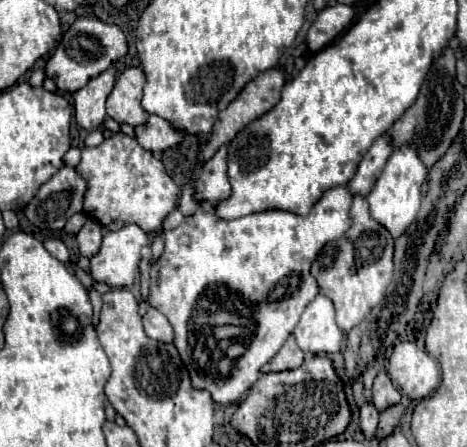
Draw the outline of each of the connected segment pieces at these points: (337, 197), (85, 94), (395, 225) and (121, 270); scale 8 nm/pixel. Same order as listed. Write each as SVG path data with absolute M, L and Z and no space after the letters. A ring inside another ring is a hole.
M341 186L341 188L327 190L305 218L299 218L297 214L287 210L265 210L265 212L255 212L235 220L221 220L217 218L215 206L211 202L199 202L199 208L191 216L187 216L181 226L165 232L165 252L151 268L149 304L157 308L163 316L167 316L167 320L171 322L175 332L173 346L177 348L191 376L193 388L207 390L213 396L213 400L221 406L241 402L243 392L249 390L249 386L259 378L261 368L279 352L279 346L283 346L287 336L297 326L307 302L311 302L319 294L319 286L309 272L311 264L327 242L341 238L349 230L351 202L353 202L353 196L347 192L347 188ZM213 284L223 284L229 290L237 290L237 294L242 296L245 304L253 308L251 316L255 322L255 328L253 328L255 334L249 340L247 350L243 350L243 354L237 358L229 358L229 356L195 358L191 356L193 354L191 346L187 346L187 322L191 320L191 310L195 308L195 302L199 300L200 295Z
M107 68L97 78L91 78L81 90L73 94L75 122L79 128L91 132L105 120L105 100L115 84L115 68Z
M401 146L399 150L393 150L393 154L385 164L383 174L375 182L371 194L367 196L371 216L379 224L383 224L393 238L399 238L407 230L407 226L415 220L421 206L421 184L425 182L425 178L427 178L427 168L419 160L415 146Z
M137 224L107 232L101 250L91 256L93 280L105 282L111 288L129 288L141 260L141 248L147 244L151 240Z

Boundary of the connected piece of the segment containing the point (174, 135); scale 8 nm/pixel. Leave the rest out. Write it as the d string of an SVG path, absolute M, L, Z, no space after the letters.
M151 114L145 124L135 126L135 140L139 146L151 152L163 152L165 148L171 148L179 144L185 138L183 132L177 132L167 120Z

